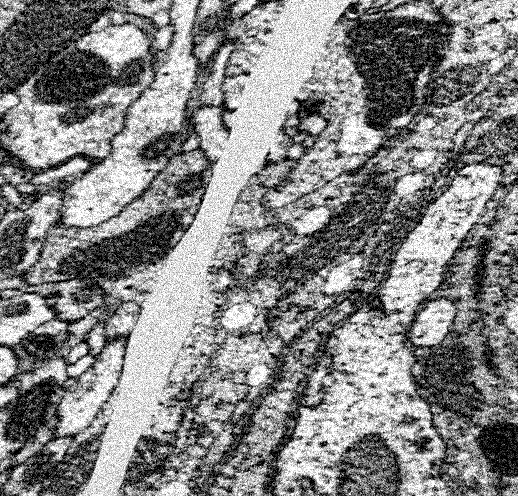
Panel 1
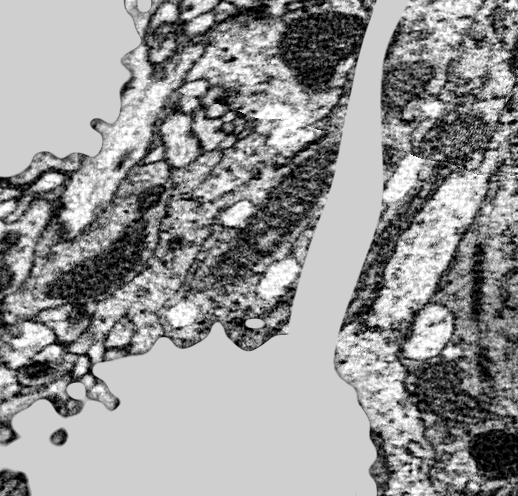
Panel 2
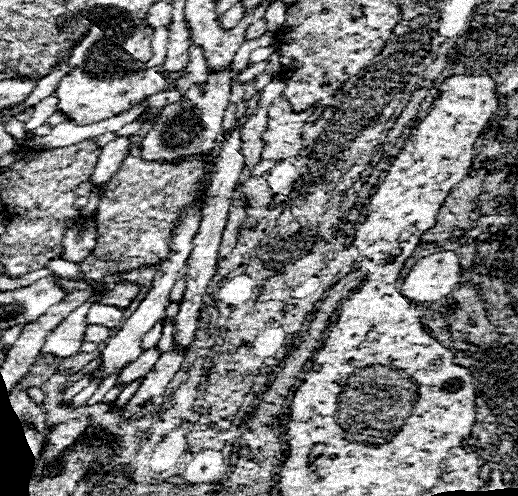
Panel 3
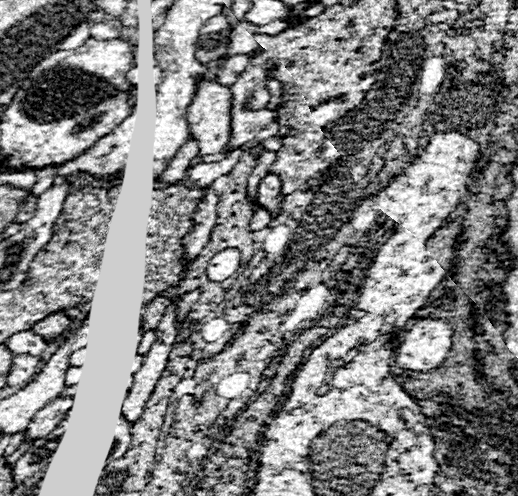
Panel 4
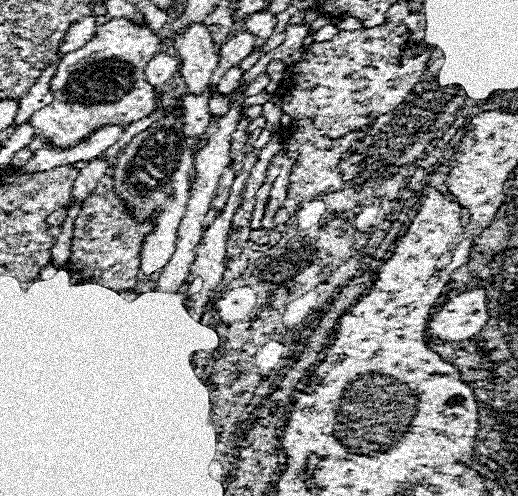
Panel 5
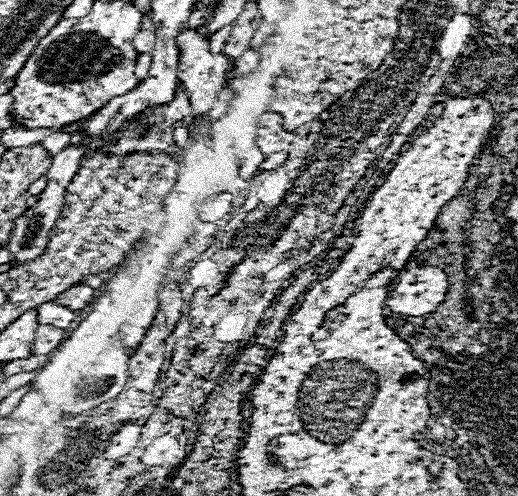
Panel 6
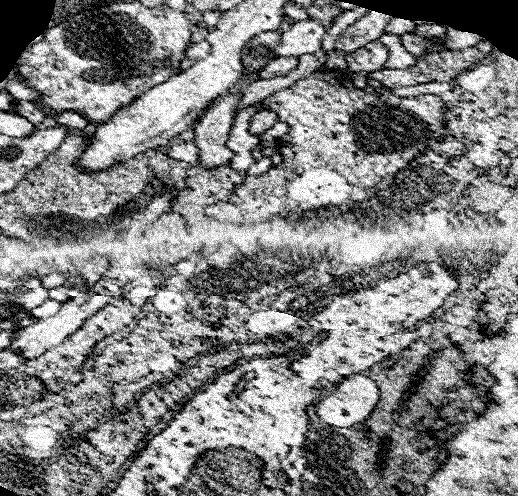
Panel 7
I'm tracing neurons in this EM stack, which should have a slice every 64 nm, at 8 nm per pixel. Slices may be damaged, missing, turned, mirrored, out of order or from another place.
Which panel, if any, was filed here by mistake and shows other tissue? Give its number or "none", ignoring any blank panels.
none

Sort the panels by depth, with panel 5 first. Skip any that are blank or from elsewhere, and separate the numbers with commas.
5, 3, 6, 4, 7, 2, 1

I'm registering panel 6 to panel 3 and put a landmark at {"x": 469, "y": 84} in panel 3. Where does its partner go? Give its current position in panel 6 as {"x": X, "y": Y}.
{"x": 465, "y": 101}

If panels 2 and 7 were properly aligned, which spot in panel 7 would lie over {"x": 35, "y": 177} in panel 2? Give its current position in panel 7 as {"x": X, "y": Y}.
{"x": 59, "y": 113}

